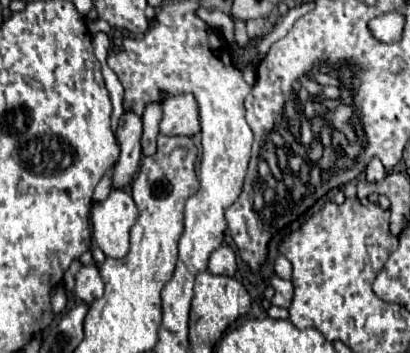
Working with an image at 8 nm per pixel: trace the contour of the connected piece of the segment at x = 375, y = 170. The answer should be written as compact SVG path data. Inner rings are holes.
M375 157L375 159L371 159L371 163L367 165L365 173L367 173L367 181L371 181L371 183L379 183L379 181L383 181L383 179L385 179L385 175L387 175L387 171L385 171L383 163L381 163L377 157Z

